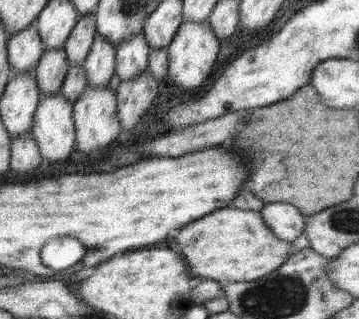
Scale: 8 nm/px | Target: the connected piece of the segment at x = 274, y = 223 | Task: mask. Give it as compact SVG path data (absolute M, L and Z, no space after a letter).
M264 203L259 208L259 213L271 234L284 242L291 243L296 236L303 232L305 218L290 204Z

